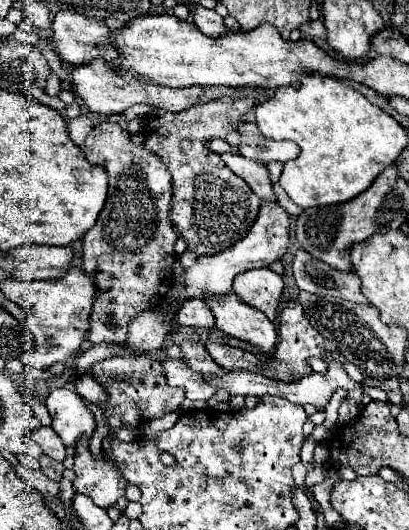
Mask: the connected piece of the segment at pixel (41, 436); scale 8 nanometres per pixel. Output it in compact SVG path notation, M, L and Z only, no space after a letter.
M42 426L42 428L34 430L34 432L30 434L30 438L36 440L36 444L44 450L46 456L54 458L56 462L64 462L64 458L66 458L66 448L64 448L64 444L60 444L60 438L56 436L56 432L52 432L50 426Z

